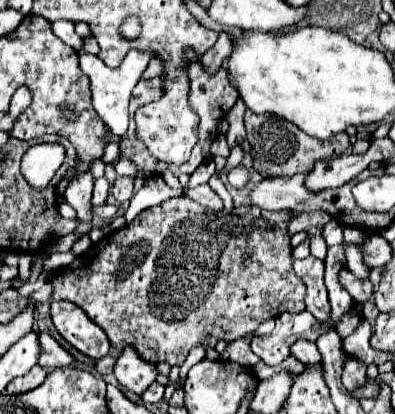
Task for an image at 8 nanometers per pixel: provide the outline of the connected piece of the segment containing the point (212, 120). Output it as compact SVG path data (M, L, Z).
M223 59L223 65L221 65L221 69L215 75L211 75L201 63L191 63L187 67L187 75L189 75L189 81L191 81L189 105L199 115L199 119L201 119L201 123L199 123L199 141L193 147L191 157L189 157L187 163L183 163L179 167L171 167L171 173L175 177L179 177L181 173L189 173L191 175L201 163L211 159L209 151L211 151L211 143L217 139L217 123L223 119L223 115L233 107L238 98L238 91L235 85L231 85L231 79L227 77L227 59Z

